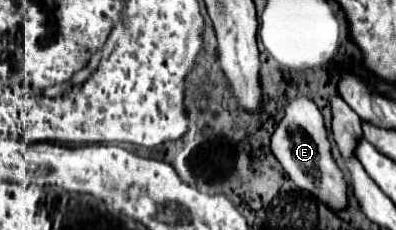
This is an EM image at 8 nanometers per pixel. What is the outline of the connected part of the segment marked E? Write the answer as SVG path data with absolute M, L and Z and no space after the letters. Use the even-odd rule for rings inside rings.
M308 95L296 97L286 105L286 113L272 135L272 153L276 155L276 159L280 161L280 165L298 189L312 193L332 213L344 211L348 207L346 177L332 155L332 143L328 137L324 117Z

